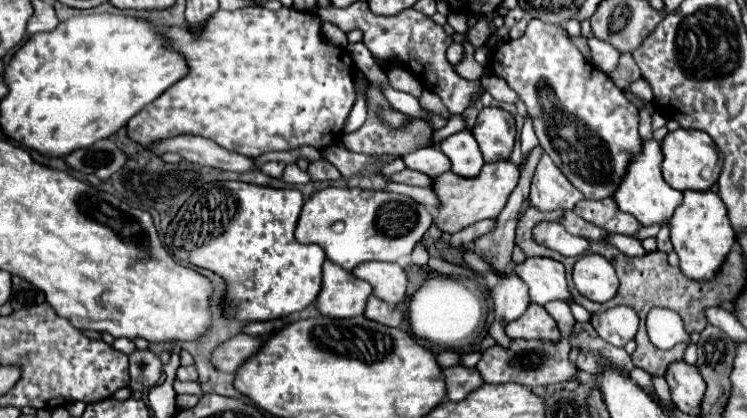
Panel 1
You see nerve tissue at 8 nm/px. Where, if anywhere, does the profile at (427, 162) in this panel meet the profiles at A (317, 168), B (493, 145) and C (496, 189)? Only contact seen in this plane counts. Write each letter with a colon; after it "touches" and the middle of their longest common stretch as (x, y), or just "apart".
A: apart
B: apart
C: touches (440, 174)

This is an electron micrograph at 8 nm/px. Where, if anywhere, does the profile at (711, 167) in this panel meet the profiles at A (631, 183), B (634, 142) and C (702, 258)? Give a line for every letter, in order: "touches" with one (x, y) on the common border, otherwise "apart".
A: touches (662, 174)
B: apart
C: touches (695, 191)

